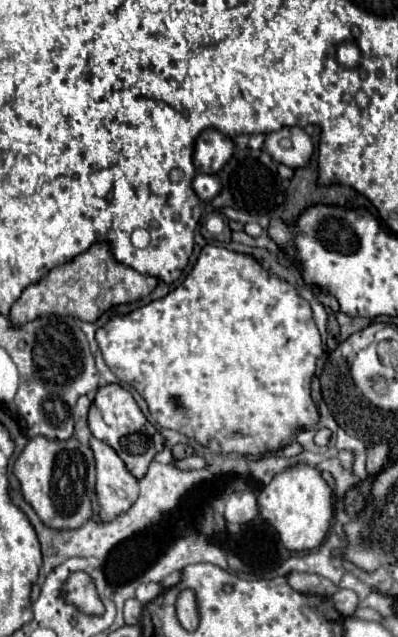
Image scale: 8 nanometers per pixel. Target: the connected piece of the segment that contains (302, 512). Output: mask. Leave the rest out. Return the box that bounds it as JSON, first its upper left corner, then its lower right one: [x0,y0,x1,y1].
[257,465,333,551]

